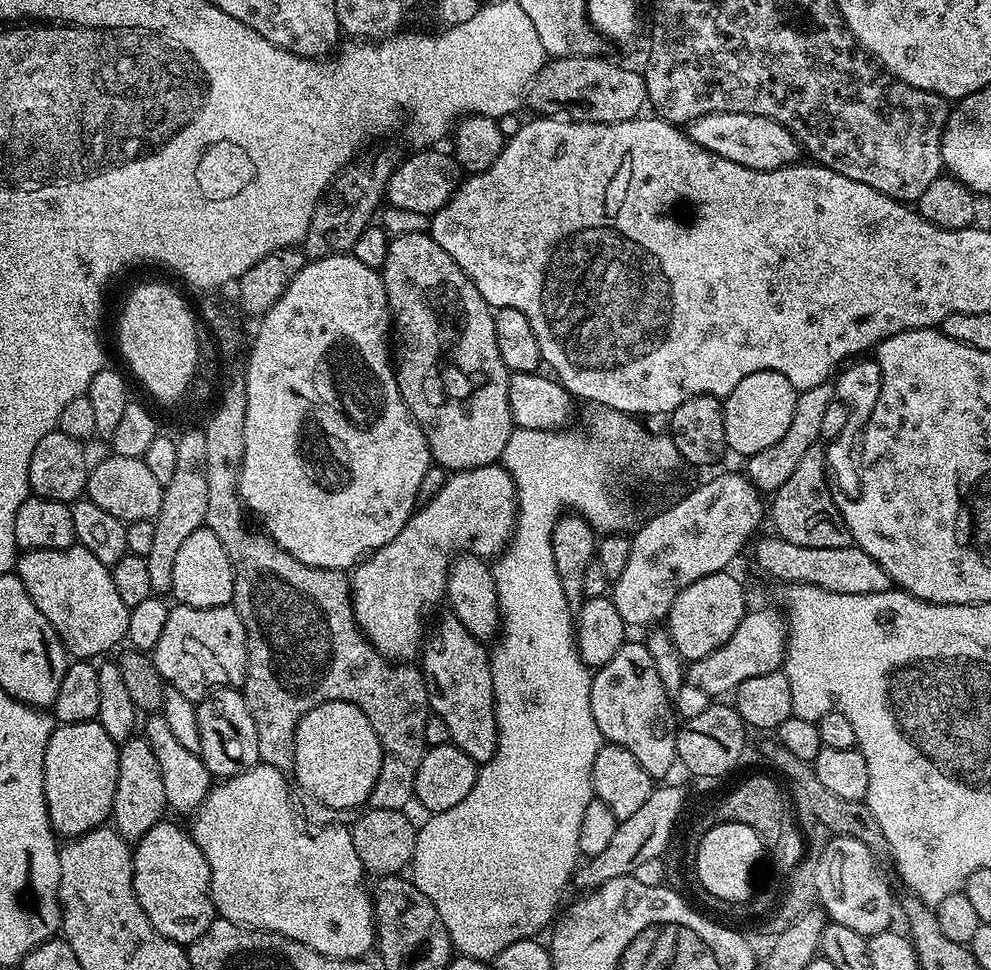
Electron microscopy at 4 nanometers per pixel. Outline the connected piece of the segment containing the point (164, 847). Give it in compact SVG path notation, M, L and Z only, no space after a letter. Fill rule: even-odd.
M159 820L153 828L146 830L141 840L135 841L132 889L154 930L175 944L187 946L206 934L218 913L212 904L210 866L202 850L193 842L187 827L179 828L170 820Z

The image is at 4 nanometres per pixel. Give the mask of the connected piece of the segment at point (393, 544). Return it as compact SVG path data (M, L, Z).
M499 463L481 468L467 468L465 472L454 472L449 480L429 498L421 503L412 517L386 542L386 546L364 557L350 572L352 590L352 613L356 625L386 659L393 662L412 662L419 657L426 639L424 615L428 608L443 601L448 586L448 570L455 557L471 554L481 558L499 557L512 538L516 528L516 487L514 478Z

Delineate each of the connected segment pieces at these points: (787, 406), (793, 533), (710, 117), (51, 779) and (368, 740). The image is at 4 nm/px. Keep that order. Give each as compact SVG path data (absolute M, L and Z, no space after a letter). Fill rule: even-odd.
M755 372L742 378L742 382L738 382L738 386L734 386L734 390L723 397L727 451L747 458L758 454L758 450L774 446L782 434L786 434L790 418L794 418L797 395L798 390L793 384L777 372Z
M817 442L806 450L805 456L799 460L798 467L790 473L790 478L782 482L782 486L771 497L770 500L770 520L776 523L775 531L784 540L794 542L798 546L838 546L847 548L852 544L852 535L844 521L844 515L840 513L840 506L837 497L828 488L827 482L828 464L825 456L825 445Z
M715 112L693 120L686 128L687 136L698 146L730 158L750 170L774 170L795 164L801 159L802 149L786 126L774 122L768 116L751 116L737 112Z
M99 720L60 724L53 727L50 742L46 742L46 754L44 755L44 793L46 794L48 817L57 837L81 836L109 823L114 802L114 790L118 782L119 761L119 747L112 741L110 734L106 734L106 730L102 730Z
M341 700L320 703L299 720L295 730L295 766L292 774L308 795L326 807L346 810L360 804L365 805L381 772L381 762L380 739L374 732L368 715L358 705Z

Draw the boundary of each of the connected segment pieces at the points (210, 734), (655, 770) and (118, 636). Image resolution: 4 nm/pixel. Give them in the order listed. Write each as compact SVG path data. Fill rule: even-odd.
M213 688L203 700L195 705L195 708L196 732L200 735L198 755L213 777L236 776L239 772L250 770L254 765L261 763L258 754L258 730L254 730L254 718L250 714L247 702L244 700L243 691L234 688Z
M626 642L606 666L595 669L590 686L590 711L594 713L594 722L598 722L601 737L607 743L630 750L646 774L664 778L660 776L677 767L678 717L673 701L662 686L662 678L658 678L658 669L654 666L654 658L650 658L647 643Z
M74 543L62 550L21 551L14 574L26 586L30 602L54 626L69 657L96 658L92 656L104 656L111 648L119 649L119 644L125 643L129 609L114 587L111 567L98 562L82 545Z

